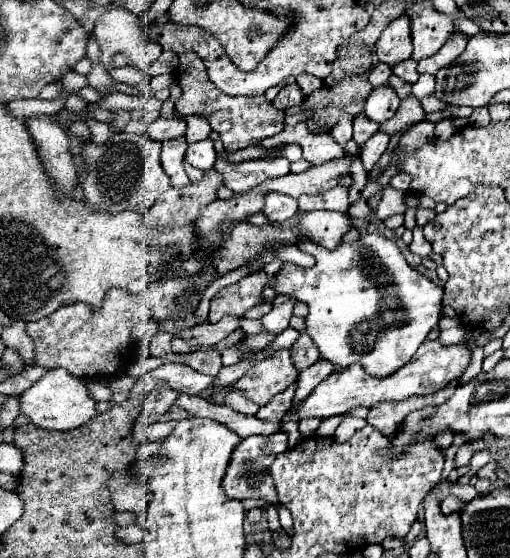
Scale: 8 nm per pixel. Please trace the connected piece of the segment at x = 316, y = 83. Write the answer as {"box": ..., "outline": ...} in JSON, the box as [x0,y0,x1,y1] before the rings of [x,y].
{"box":[296,74,322,96],"outline":[[[302,74],[302,76],[296,76],[296,84],[302,88],[304,96],[308,96],[310,92],[314,92],[316,88],[322,86],[322,80],[316,76],[310,76],[310,74]]]}

